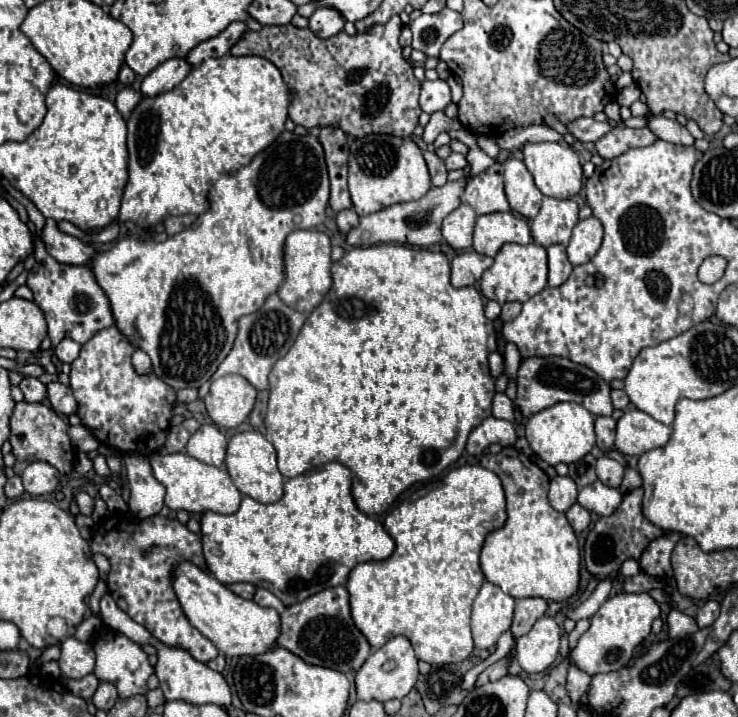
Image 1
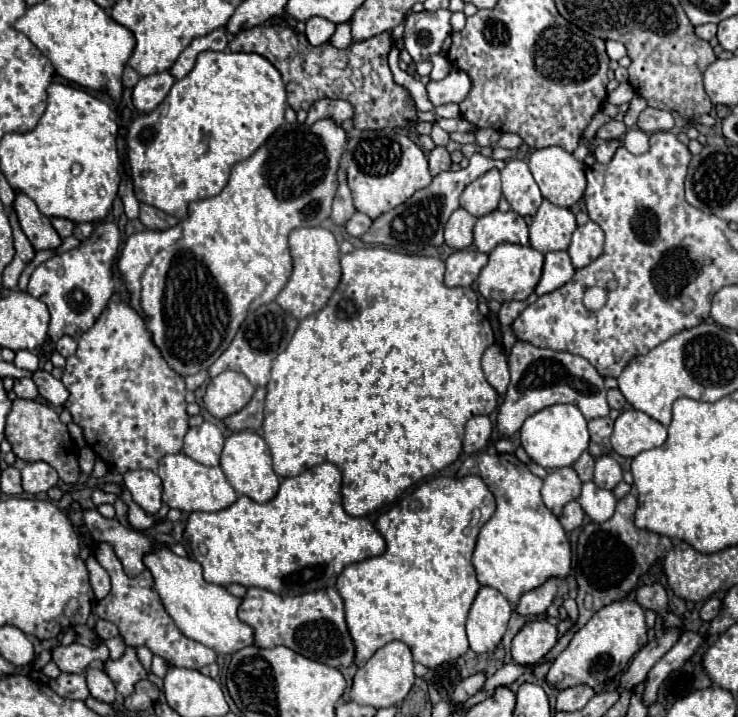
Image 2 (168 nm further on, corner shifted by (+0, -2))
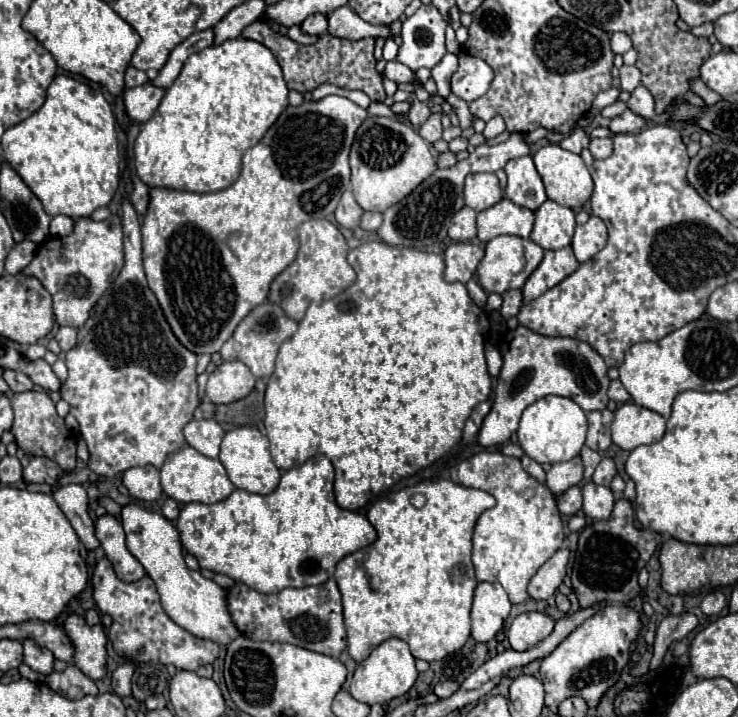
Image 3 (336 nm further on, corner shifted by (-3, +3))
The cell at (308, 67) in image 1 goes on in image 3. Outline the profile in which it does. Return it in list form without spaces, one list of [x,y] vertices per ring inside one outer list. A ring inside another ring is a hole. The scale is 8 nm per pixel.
[[[260,19],[250,23],[242,31],[242,37],[254,39],[254,41],[266,45],[274,53],[276,61],[280,63],[280,67],[284,71],[284,81],[286,81],[288,89],[296,89],[296,91],[304,93],[304,91],[314,91],[322,83],[332,83],[332,85],[338,85],[344,89],[360,89],[374,101],[384,101],[384,97],[386,97],[382,79],[374,69],[376,59],[372,55],[372,51],[374,51],[372,37],[350,41],[350,39],[342,39],[342,37],[324,33],[324,35],[320,35],[320,39],[314,45],[300,45],[300,43],[292,41],[290,37],[272,31],[270,25]]]

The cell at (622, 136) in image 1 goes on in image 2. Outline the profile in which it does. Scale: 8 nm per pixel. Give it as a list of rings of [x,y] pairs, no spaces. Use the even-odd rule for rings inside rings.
[[[607,140],[607,142],[601,142],[597,148],[595,148],[595,160],[599,160],[601,164],[607,164],[613,154],[617,152],[617,148],[623,146],[623,140]]]

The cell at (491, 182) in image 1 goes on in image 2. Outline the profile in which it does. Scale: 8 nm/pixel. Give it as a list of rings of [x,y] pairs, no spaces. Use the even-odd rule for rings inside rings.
[[[497,168],[471,182],[461,194],[461,206],[477,218],[497,210],[499,200],[501,200],[501,178]]]

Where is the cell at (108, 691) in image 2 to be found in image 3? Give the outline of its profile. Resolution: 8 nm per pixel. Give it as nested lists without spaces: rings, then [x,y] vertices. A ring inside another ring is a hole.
[[[68,613],[64,619],[64,631],[74,643],[74,665],[98,681],[106,675],[106,629],[104,625],[88,625],[84,617]]]

